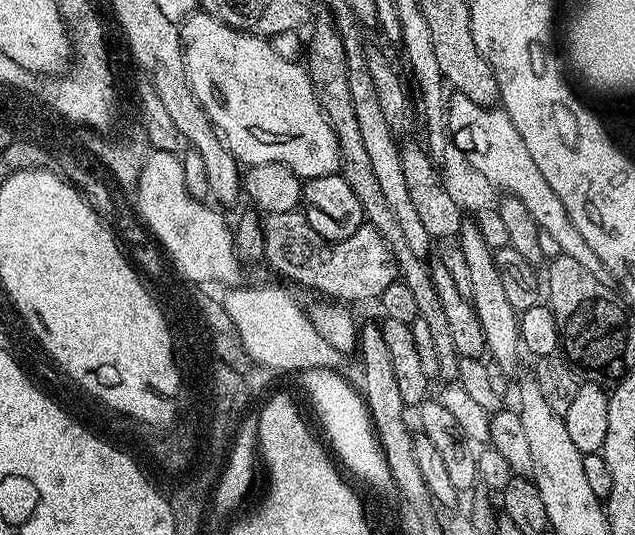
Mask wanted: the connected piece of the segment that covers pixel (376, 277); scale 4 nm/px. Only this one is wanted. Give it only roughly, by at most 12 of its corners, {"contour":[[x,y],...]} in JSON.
{"contour":[[306,214],[266,215],[266,264],[343,304],[397,280],[364,224],[330,242]]}

